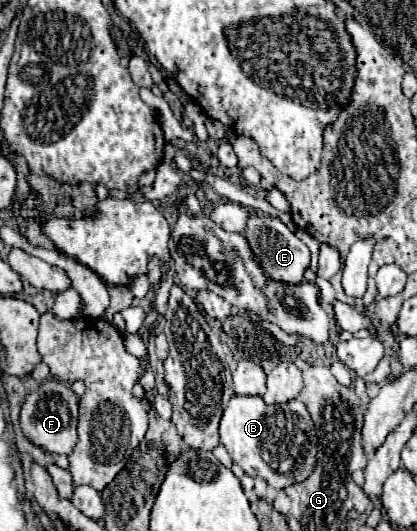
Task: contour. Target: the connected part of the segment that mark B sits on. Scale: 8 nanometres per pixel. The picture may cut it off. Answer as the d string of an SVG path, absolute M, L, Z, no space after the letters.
M232 395L220 421L220 441L226 447L226 451L234 457L234 463L238 463L246 475L258 475L266 479L274 489L284 489L292 483L304 481L312 473L316 463L316 431L306 407L296 399L282 405L268 405L262 401L262 397Z

